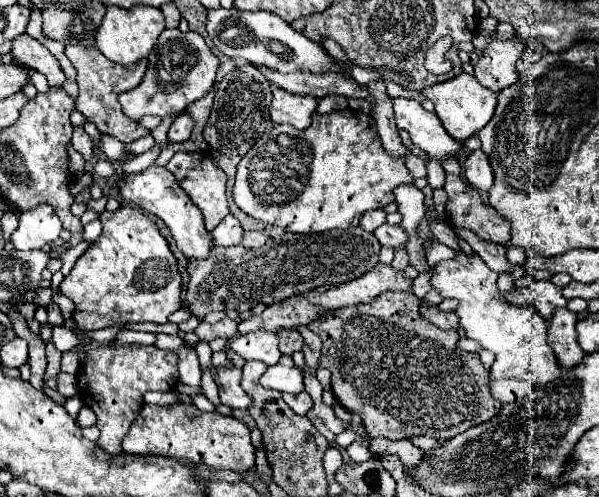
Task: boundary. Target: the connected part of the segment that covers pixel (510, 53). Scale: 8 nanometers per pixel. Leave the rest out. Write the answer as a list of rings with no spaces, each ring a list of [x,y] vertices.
[[[492,39],[474,65],[474,77],[492,91],[502,91],[516,83],[516,61],[522,53],[522,41],[496,41]]]

